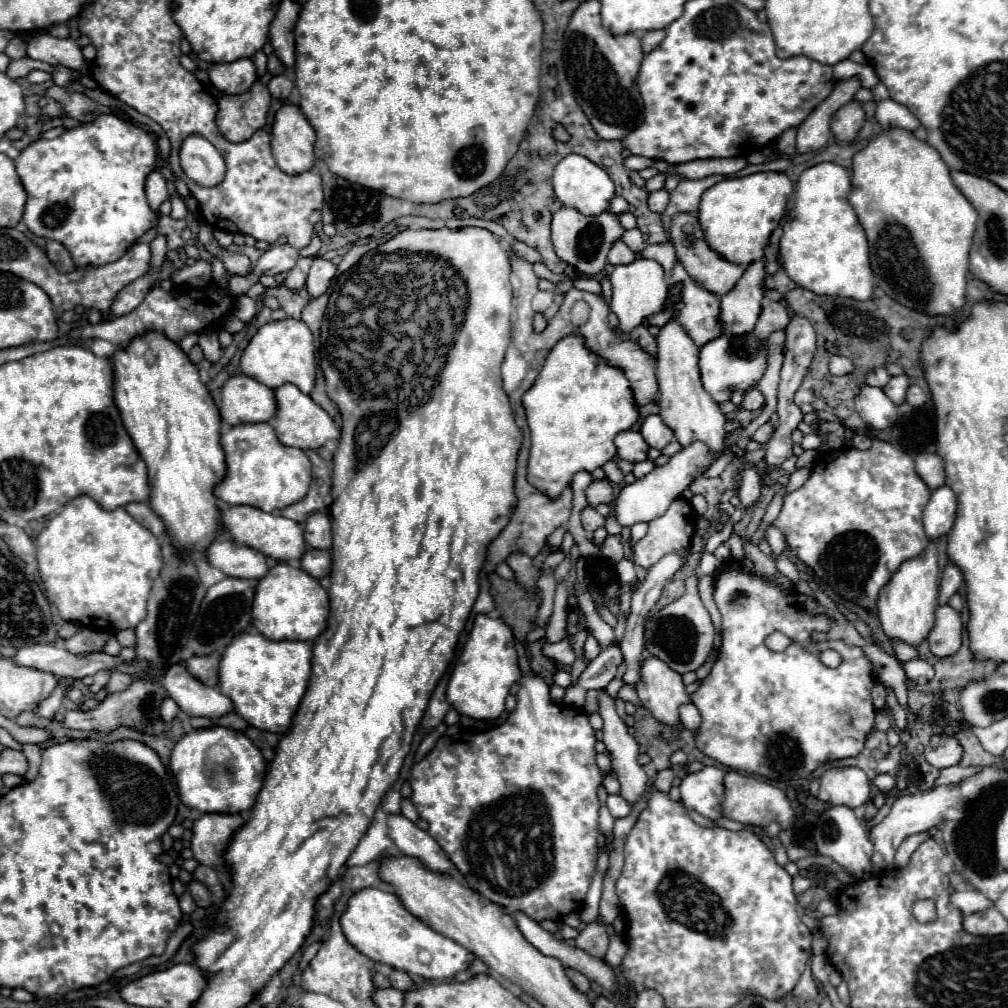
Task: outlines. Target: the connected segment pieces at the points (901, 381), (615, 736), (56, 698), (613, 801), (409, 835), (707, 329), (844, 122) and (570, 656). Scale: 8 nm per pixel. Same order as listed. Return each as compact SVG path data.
M893 376L887 384L887 388L883 388L883 392L887 394L887 398L893 404L903 404L905 396L907 396L907 388L909 388L909 378L907 376Z
M601 690L601 696L599 696L599 714L603 716L605 720L605 726L603 726L603 742L607 746L607 752L611 756L611 762L613 762L613 770L617 774L617 780L621 784L621 796L633 806L635 802L639 802L643 798L643 794L647 792L649 788L649 778L643 770L643 766L637 762L637 756L639 756L639 744L635 742L635 738L627 732L627 726L625 722L617 716L615 712L615 700L605 692Z
M61 678L61 680L59 680L59 686L57 686L55 692L51 694L51 698L47 698L47 700L37 708L37 716L45 716L45 718L55 716L57 708L61 706L61 700L63 700L67 688L69 688L73 682L75 682L75 678Z
M607 796L607 808L613 818L625 818L631 812L631 806L621 796Z
M387 814L387 834L393 844L407 856L419 858L429 870L443 874L457 874L447 854L435 844L435 840L421 828L417 828L403 814Z
M680 262L676 263L666 282L669 286L678 282L683 284L683 308L679 314L679 322L697 346L703 346L723 334L723 322L719 318L719 296L699 288Z
M849 102L839 108L831 120L831 132L837 142L853 142L865 122L865 114L861 104Z
M567 635L563 640L557 643L546 643L542 649L544 656L552 658L564 665L571 666L576 659L576 653L571 648L570 636Z

